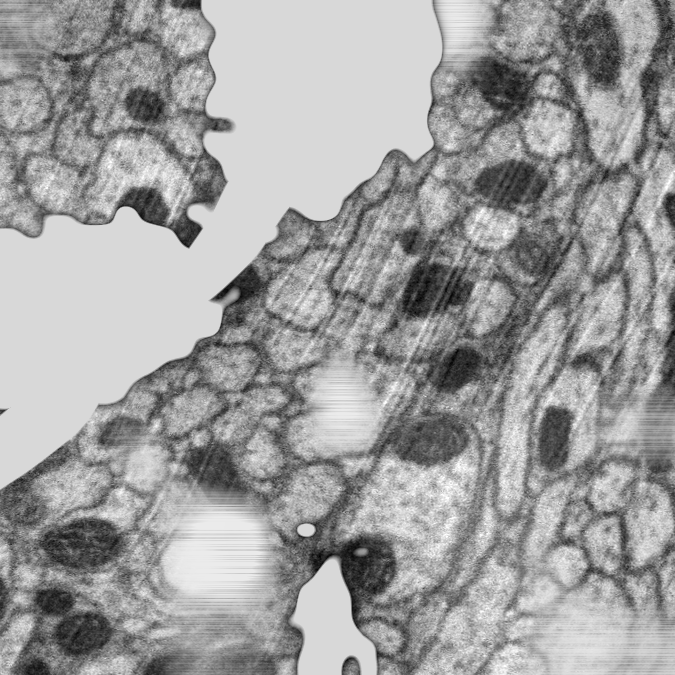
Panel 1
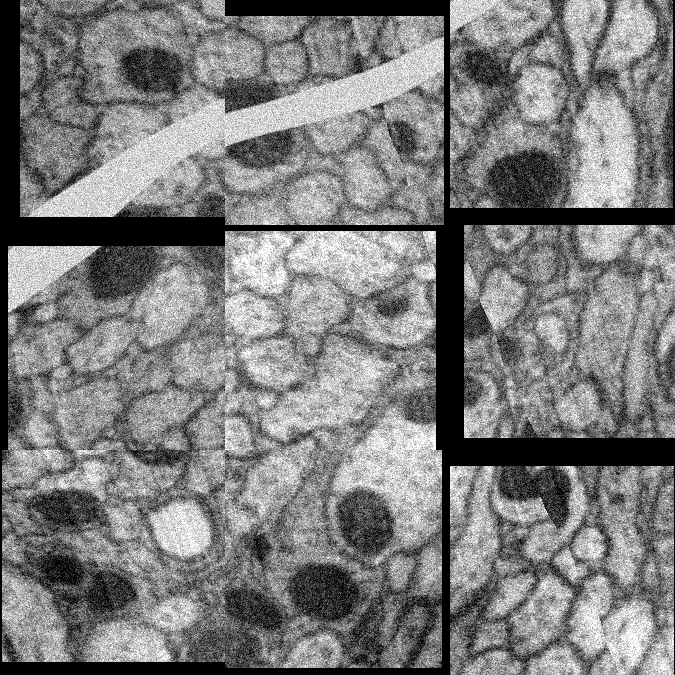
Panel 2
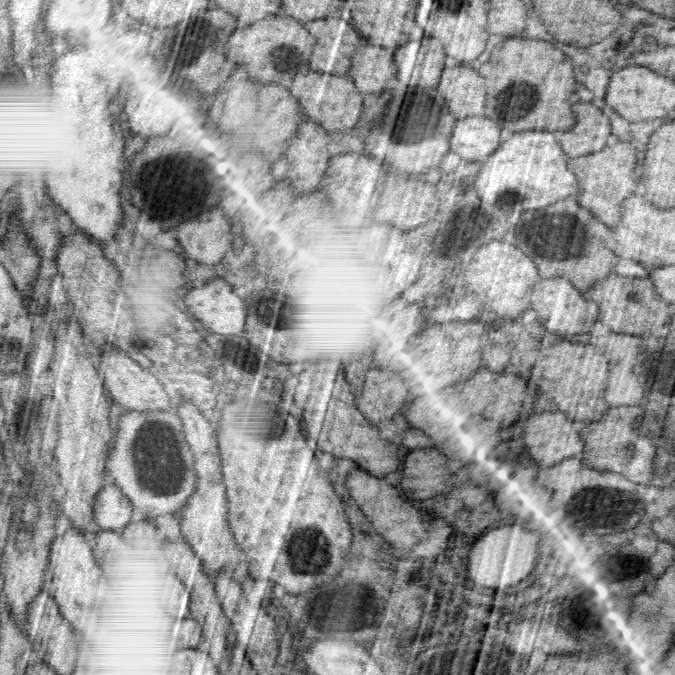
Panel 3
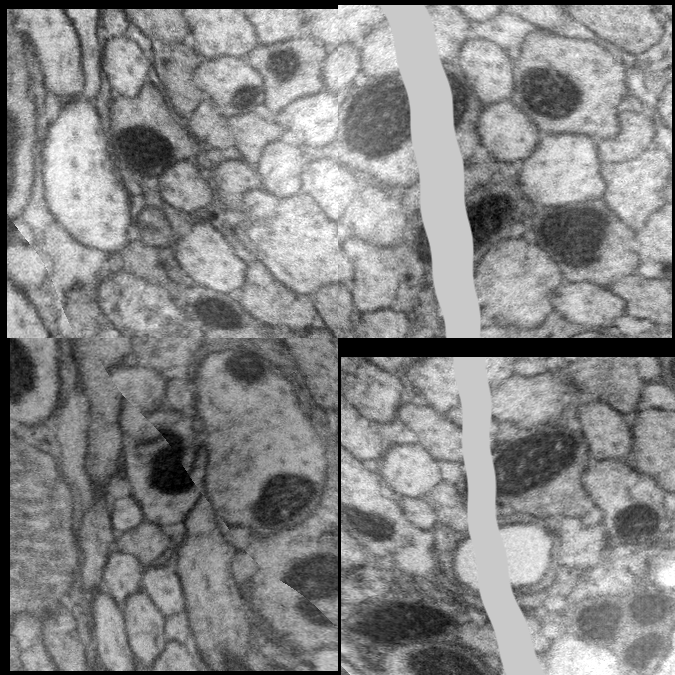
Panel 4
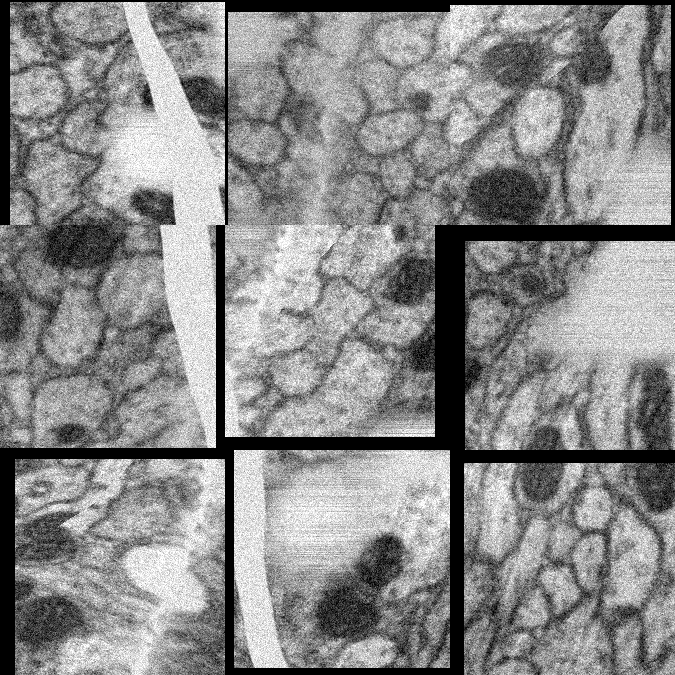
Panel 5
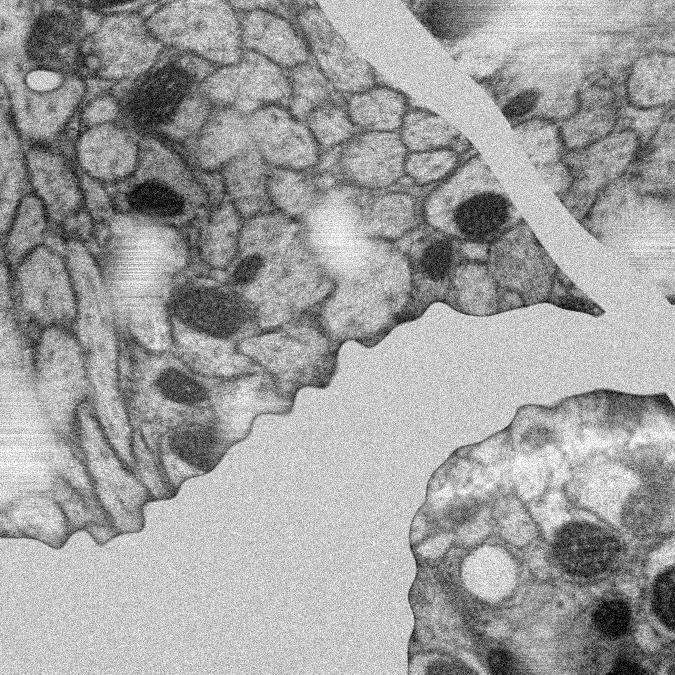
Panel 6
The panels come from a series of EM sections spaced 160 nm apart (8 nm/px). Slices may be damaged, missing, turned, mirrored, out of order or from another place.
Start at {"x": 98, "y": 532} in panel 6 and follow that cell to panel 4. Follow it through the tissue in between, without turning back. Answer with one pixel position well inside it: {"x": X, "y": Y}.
{"x": 146, "y": 630}

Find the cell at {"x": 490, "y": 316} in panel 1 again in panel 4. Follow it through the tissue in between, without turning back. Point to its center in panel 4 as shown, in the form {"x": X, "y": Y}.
{"x": 208, "y": 257}

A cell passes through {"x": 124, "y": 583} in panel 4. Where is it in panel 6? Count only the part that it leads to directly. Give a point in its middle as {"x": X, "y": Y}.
{"x": 40, "y": 518}

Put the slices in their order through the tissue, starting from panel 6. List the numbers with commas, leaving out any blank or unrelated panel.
6, 1, 5, 3, 2, 4

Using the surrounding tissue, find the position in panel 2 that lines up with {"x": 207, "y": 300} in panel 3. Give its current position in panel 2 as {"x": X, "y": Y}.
{"x": 513, "y": 298}

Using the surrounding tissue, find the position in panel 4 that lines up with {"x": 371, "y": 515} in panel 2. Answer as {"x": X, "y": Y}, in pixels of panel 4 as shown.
{"x": 286, "y": 499}

